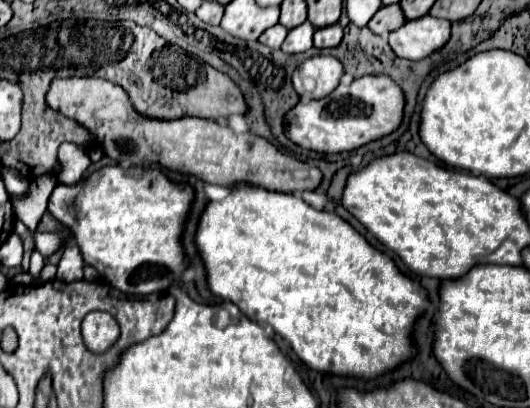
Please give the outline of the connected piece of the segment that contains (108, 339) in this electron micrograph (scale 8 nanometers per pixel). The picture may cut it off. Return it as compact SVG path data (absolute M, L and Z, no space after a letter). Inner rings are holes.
M92 311L82 321L82 339L88 351L106 353L120 337L118 321L107 312Z

